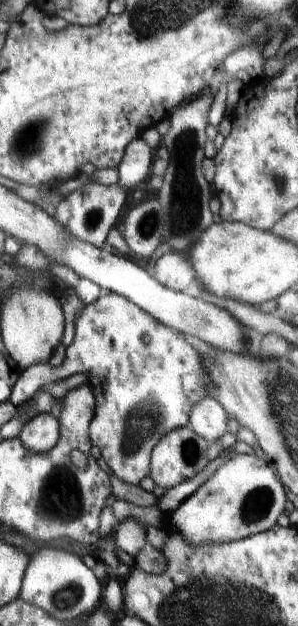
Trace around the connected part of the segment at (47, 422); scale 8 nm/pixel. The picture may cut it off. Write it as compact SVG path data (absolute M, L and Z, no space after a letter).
M49 411L35 414L31 419L27 420L24 427L20 429L18 436L29 449L44 452L57 443L59 434L58 415L55 411Z

